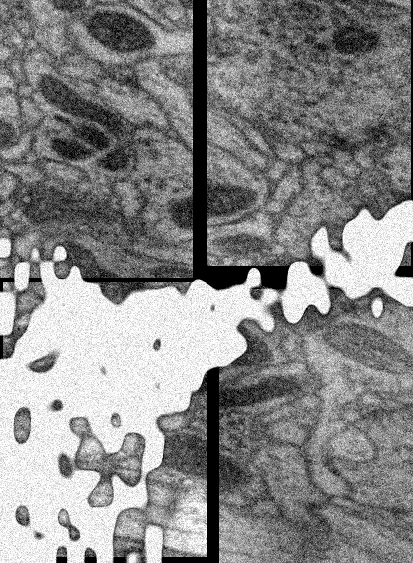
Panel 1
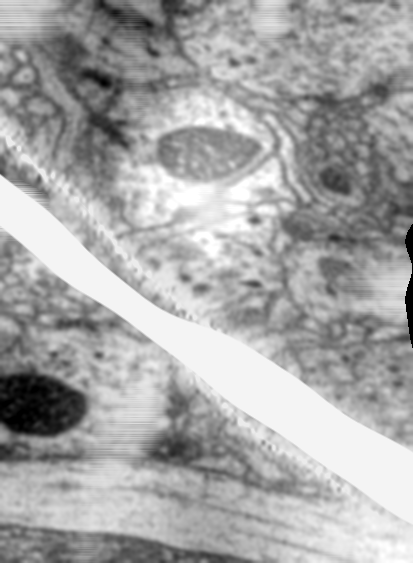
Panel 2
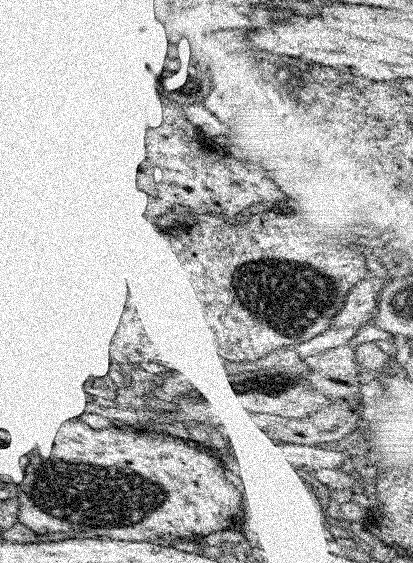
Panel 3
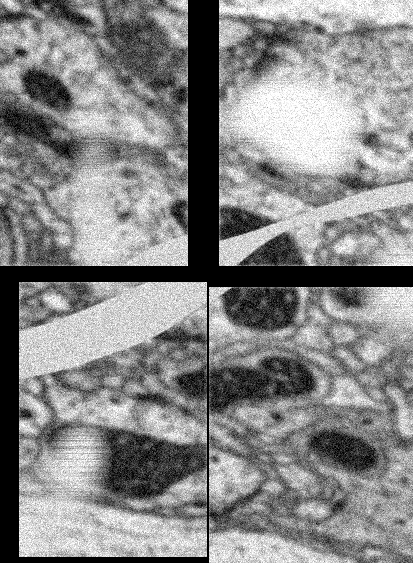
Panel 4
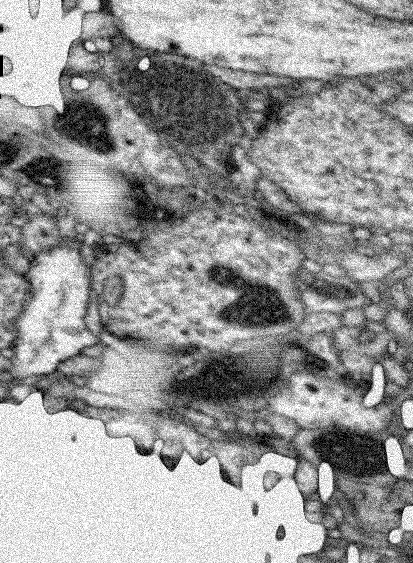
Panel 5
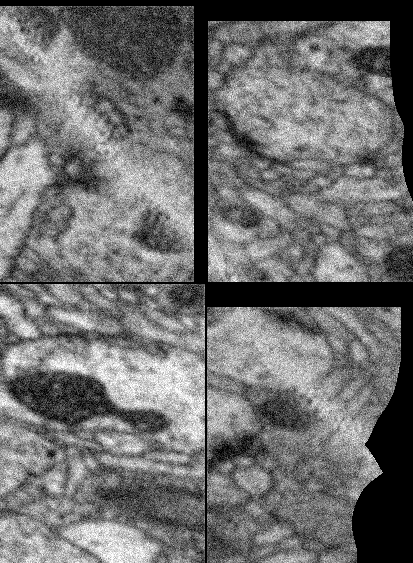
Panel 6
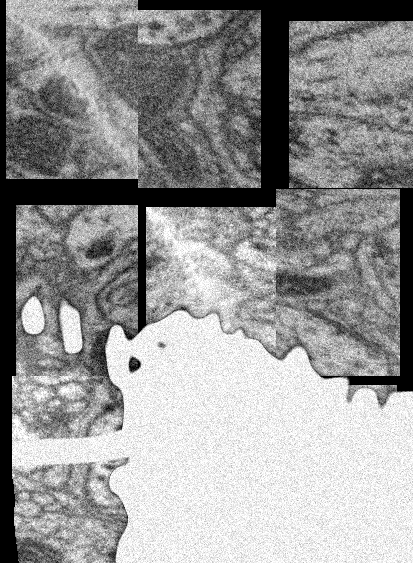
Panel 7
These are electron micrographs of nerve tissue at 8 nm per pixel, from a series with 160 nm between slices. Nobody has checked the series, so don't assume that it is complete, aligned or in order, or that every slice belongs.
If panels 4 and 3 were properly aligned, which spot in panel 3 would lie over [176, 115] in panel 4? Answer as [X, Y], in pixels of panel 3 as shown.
[254, 172]

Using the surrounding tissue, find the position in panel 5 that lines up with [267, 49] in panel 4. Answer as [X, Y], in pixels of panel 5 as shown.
[264, 94]

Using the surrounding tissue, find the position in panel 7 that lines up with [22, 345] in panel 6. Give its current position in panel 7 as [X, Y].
[94, 417]

